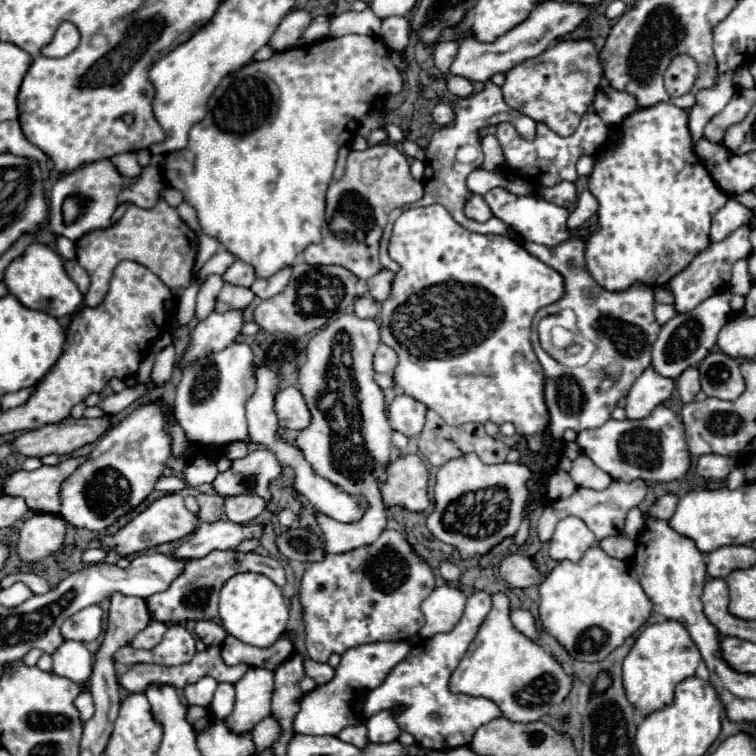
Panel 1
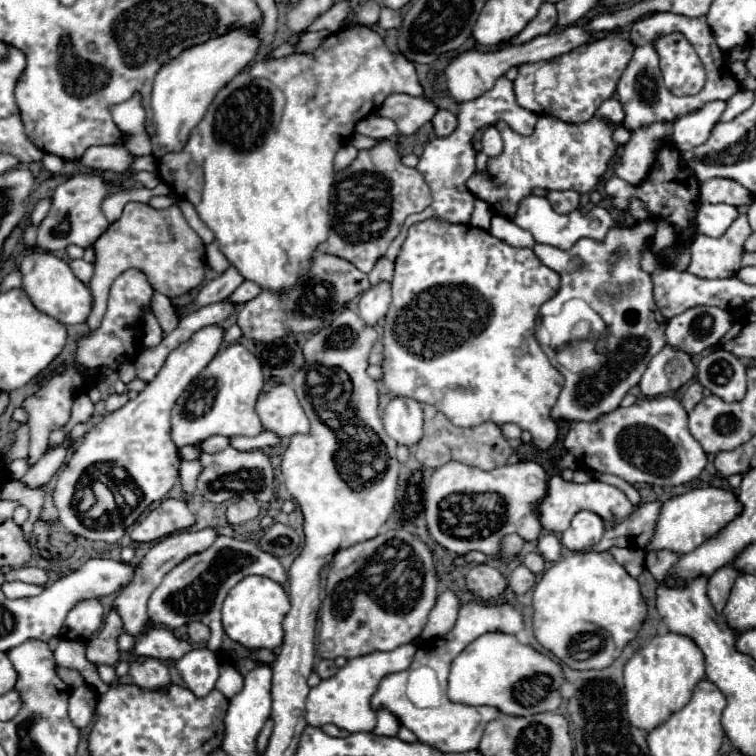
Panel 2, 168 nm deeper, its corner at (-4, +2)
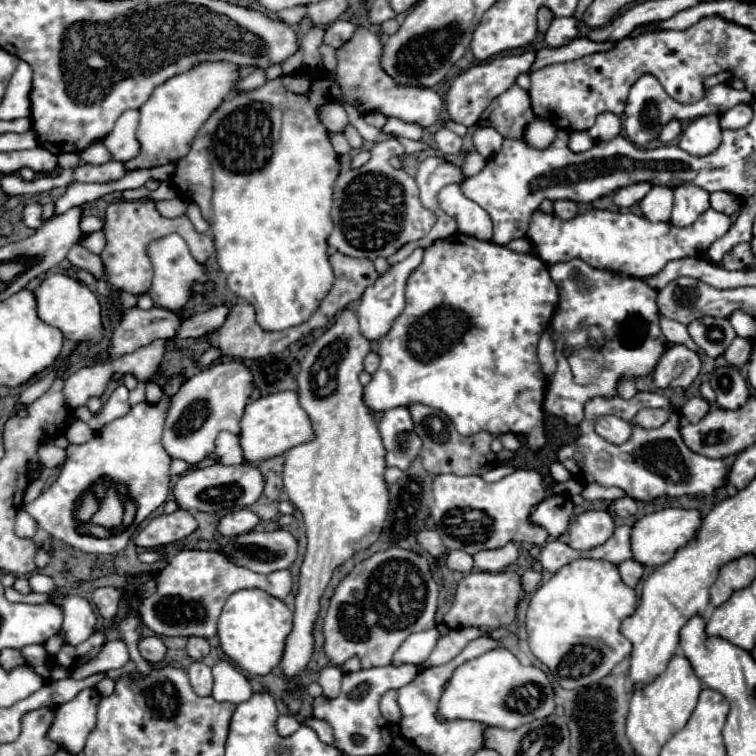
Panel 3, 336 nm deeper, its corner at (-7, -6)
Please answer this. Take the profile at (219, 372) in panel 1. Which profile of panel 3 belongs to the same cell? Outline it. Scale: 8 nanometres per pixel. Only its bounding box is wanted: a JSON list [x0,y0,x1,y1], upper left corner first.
[162,361,252,465]

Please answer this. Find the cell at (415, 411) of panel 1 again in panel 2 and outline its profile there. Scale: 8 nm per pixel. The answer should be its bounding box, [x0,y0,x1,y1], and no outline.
[383,397,423,445]

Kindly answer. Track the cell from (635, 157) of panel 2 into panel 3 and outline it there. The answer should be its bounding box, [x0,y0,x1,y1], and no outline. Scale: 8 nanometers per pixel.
[660,121,682,143]

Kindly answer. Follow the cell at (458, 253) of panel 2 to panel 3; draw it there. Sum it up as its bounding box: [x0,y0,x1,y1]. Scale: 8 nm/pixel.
[364,233,558,449]

